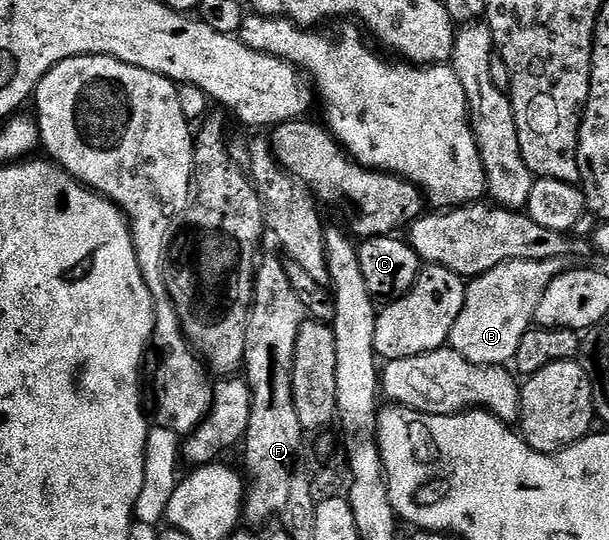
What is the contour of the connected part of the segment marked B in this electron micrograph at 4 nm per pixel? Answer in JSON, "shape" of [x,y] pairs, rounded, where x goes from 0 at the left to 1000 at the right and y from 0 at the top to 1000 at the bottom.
{"shape":[[[924,478],[910,481],[844,481],[818,489],[818,496],[805,496],[805,504],[787,507],[767,524],[762,539],[759,578],[752,578],[752,593],[745,593],[745,607],[736,624],[741,646],[752,650],[767,670],[787,678],[828,678],[839,672],[851,652],[851,637],[857,622],[875,609],[880,572],[903,526],[929,496]]]}

